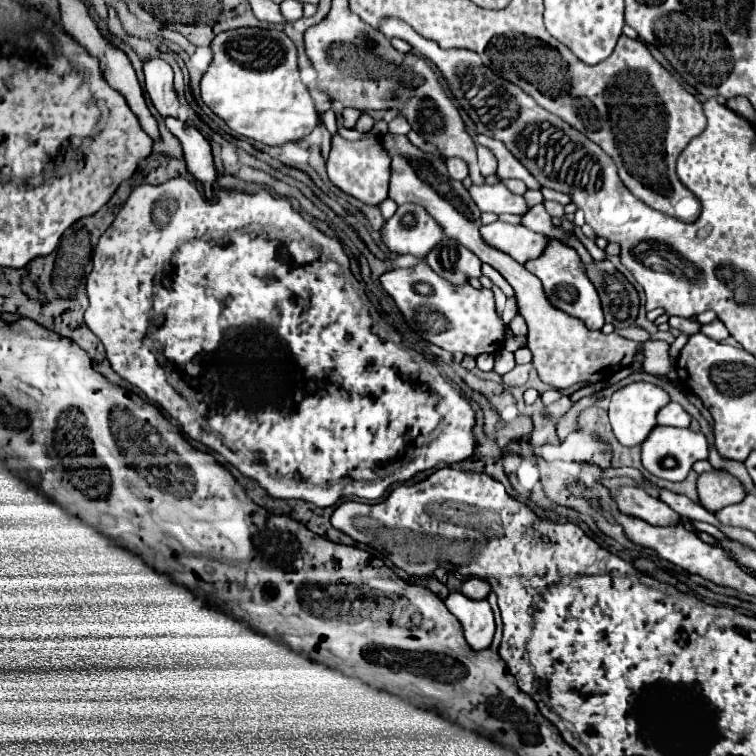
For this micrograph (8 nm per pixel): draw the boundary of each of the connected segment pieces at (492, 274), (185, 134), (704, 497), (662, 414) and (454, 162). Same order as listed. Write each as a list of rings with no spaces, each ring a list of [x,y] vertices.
[[[484,263],[482,269],[484,269],[484,275],[486,275],[486,277],[496,285],[496,287],[500,287],[500,289],[504,291],[506,297],[516,299],[516,297],[514,297],[514,289],[510,289],[510,283],[508,283],[508,281],[506,281],[506,279],[504,279],[504,277],[502,277],[502,275],[492,267],[492,265],[486,265],[486,263]]]
[[[166,119],[166,127],[180,139],[184,147],[184,161],[192,177],[202,183],[204,193],[208,199],[214,195],[218,169],[214,165],[214,155],[210,149],[210,143],[202,137],[202,133],[196,127],[188,127],[186,123],[178,119]]]
[[[722,471],[722,473],[700,473],[696,489],[698,489],[700,505],[704,509],[708,509],[710,513],[714,513],[726,505],[734,505],[746,497],[742,483],[726,471]]]
[[[668,403],[658,411],[658,425],[672,425],[672,427],[688,427],[692,417],[678,405]]]
[[[448,159],[446,165],[448,165],[448,173],[450,173],[452,179],[462,181],[464,177],[468,177],[468,167],[466,167],[466,163],[462,159]]]

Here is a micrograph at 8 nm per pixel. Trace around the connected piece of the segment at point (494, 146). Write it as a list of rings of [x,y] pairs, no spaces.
[[[478,135],[478,141],[480,141],[480,145],[488,147],[496,155],[496,159],[498,159],[498,177],[500,179],[510,179],[510,177],[512,179],[522,179],[528,189],[540,189],[542,187],[536,181],[536,177],[532,177],[528,173],[528,169],[506,149],[506,145],[502,145],[500,141],[490,139],[486,135]]]

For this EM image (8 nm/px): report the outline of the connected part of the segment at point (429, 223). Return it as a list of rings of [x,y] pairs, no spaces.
[[[400,205],[398,211],[386,219],[382,227],[384,245],[398,255],[424,257],[444,239],[442,227],[420,207],[420,205]]]

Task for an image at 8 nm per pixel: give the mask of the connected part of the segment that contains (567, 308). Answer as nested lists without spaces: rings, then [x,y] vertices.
[[[548,237],[546,253],[542,253],[542,257],[538,257],[536,261],[526,261],[524,267],[542,281],[546,299],[556,309],[580,319],[588,329],[602,329],[604,315],[602,315],[602,307],[600,307],[600,297],[598,297],[592,281],[586,277],[586,269],[582,269],[580,255],[576,253],[574,247],[566,245],[564,241],[560,241],[556,237]]]

